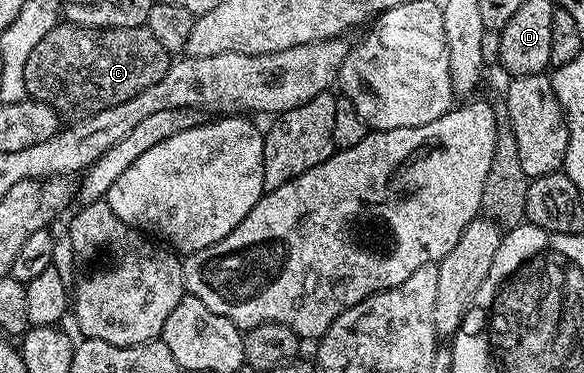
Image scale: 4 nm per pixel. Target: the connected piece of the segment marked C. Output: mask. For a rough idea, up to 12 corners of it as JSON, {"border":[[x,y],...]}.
{"border":[[59,22],[24,61],[29,98],[103,111],[156,85],[150,28]]}

